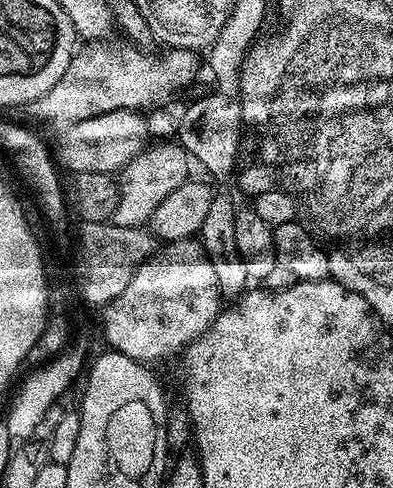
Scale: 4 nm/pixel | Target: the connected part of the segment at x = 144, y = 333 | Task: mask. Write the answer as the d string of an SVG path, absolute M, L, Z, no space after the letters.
M195 240L169 242L152 254L149 261L143 262L141 268L137 268L133 280L129 280L121 296L102 307L103 334L107 337L106 345L117 353L144 364L156 364L155 362L169 357L170 354L178 355L186 350L194 338L201 337L214 324L220 309L221 295L217 272L213 272L213 264L207 259L202 246Z

